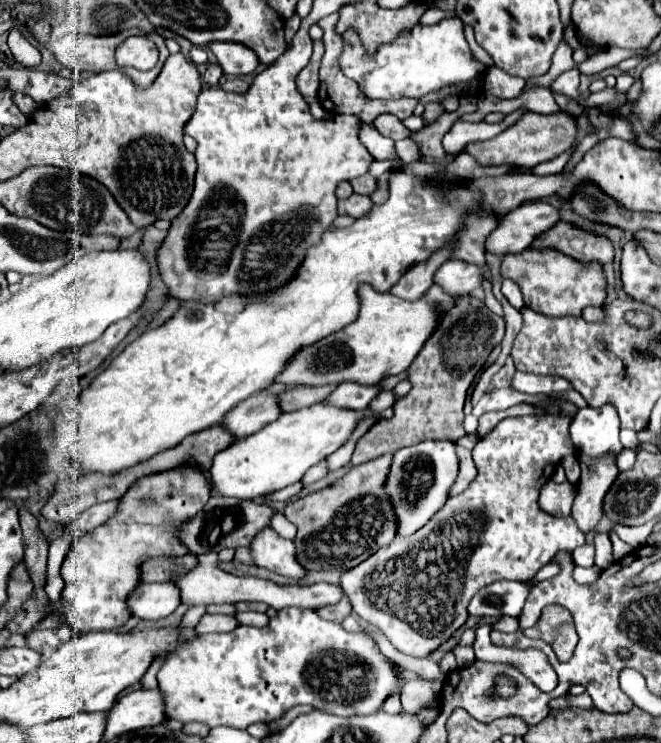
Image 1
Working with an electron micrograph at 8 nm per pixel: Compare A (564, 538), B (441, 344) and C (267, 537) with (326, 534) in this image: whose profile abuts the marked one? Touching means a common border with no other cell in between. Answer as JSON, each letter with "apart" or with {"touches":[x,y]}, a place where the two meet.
{"A":{"touches":[375,552]},"B":{"touches":[374,457]},"C":{"touches":[296,558]}}

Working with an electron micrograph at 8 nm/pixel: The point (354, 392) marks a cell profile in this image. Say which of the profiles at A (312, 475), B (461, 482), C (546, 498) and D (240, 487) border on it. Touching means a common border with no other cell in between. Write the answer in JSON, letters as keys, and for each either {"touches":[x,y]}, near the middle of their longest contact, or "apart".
{"A":"apart","B":"apart","C":"apart","D":{"touches":[345,407]}}

